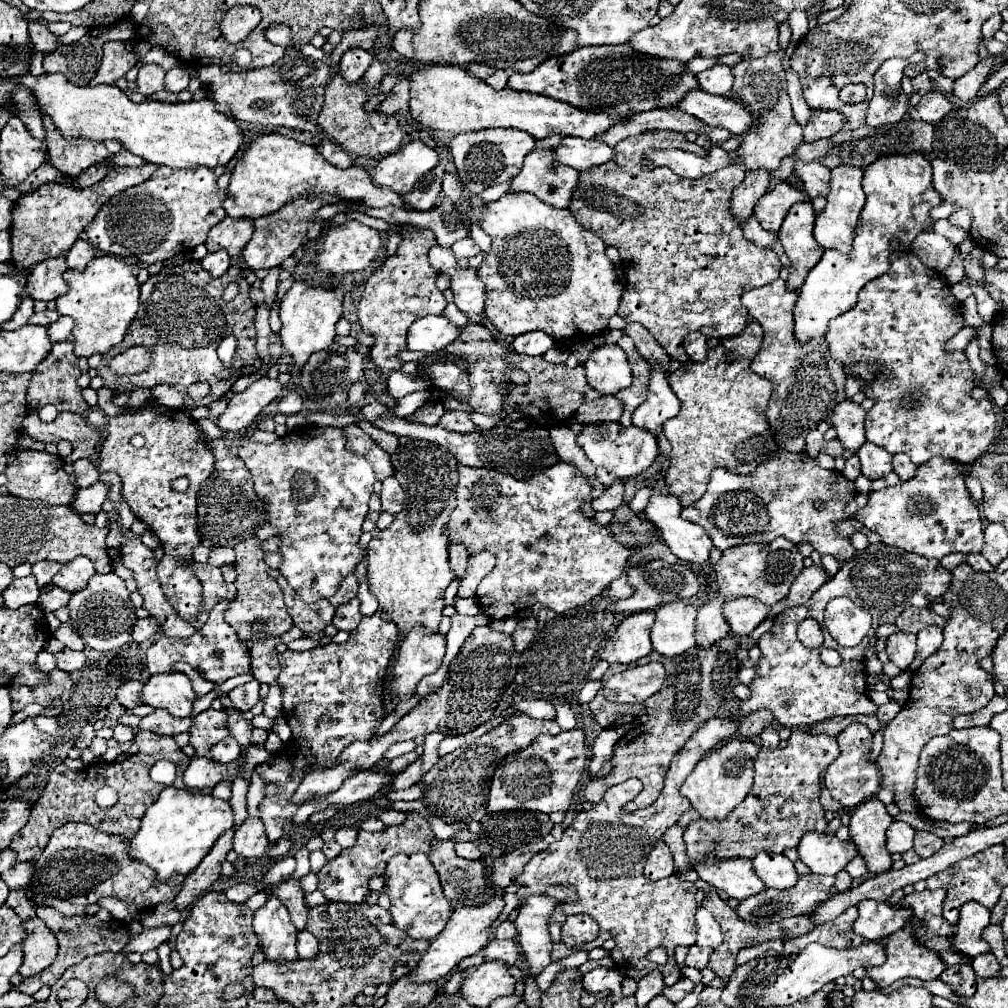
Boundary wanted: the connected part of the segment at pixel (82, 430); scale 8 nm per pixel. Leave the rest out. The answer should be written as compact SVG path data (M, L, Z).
M60 412L58 418L50 424L40 422L36 414L28 414L22 422L22 432L42 442L60 442L68 440L74 444L74 450L82 452L82 456L94 456L100 450L102 432L86 422L82 414Z

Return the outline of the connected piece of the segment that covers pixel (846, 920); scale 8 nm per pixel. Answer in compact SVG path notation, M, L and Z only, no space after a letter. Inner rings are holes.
M848 908L836 920L820 924L820 926L816 926L814 930L810 930L804 936L784 942L784 950L786 950L786 954L798 954L800 952L798 948L802 948L806 944L812 944L812 942L818 942L818 944L824 944L824 946L832 946L832 948L860 946L862 938L858 934L854 934L854 930L852 930L852 924L854 924L856 918L858 918L858 910L856 908Z

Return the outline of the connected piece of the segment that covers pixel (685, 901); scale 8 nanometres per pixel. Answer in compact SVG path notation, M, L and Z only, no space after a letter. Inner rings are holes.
M712 718L708 722L702 722L700 728L692 734L692 738L688 738L682 750L678 750L678 754L672 758L664 780L664 788L652 806L630 814L620 814L622 806L628 800L626 792L622 792L622 784L616 784L606 792L602 802L594 804L592 810L578 812L574 822L564 830L564 836L558 842L538 852L524 866L524 872L514 882L518 886L516 896L520 898L520 904L524 904L526 898L534 894L546 894L546 888L550 884L574 888L578 894L574 902L558 902L548 922L548 932L552 934L554 944L552 962L572 954L572 948L560 944L560 928L564 924L562 920L572 914L588 914L600 924L600 936L592 942L592 948L602 946L602 942L608 940L608 934L616 934L616 948L624 956L624 962L618 962L618 968L624 972L624 976L640 980L648 972L660 970L668 986L680 980L682 974L680 966L674 960L674 950L678 946L690 946L696 942L694 914L698 910L695 900L697 888L692 882L683 881L675 874L664 878L663 884L658 884L646 880L642 870L652 846L662 838L662 834L670 826L674 826L680 820L684 810L690 808L688 798L680 794L680 784L686 780L686 776L694 770L694 766L704 758L708 750L718 746L722 740L734 736L738 728L738 720ZM652 948L664 948L668 954L668 962L648 962L646 956ZM626 970L632 972L626 974Z

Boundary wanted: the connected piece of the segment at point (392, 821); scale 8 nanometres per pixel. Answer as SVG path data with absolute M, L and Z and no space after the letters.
M384 810L384 812L378 812L376 818L380 818L384 824L388 826L396 826L400 822L404 822L408 818L408 812L396 812L396 810Z

